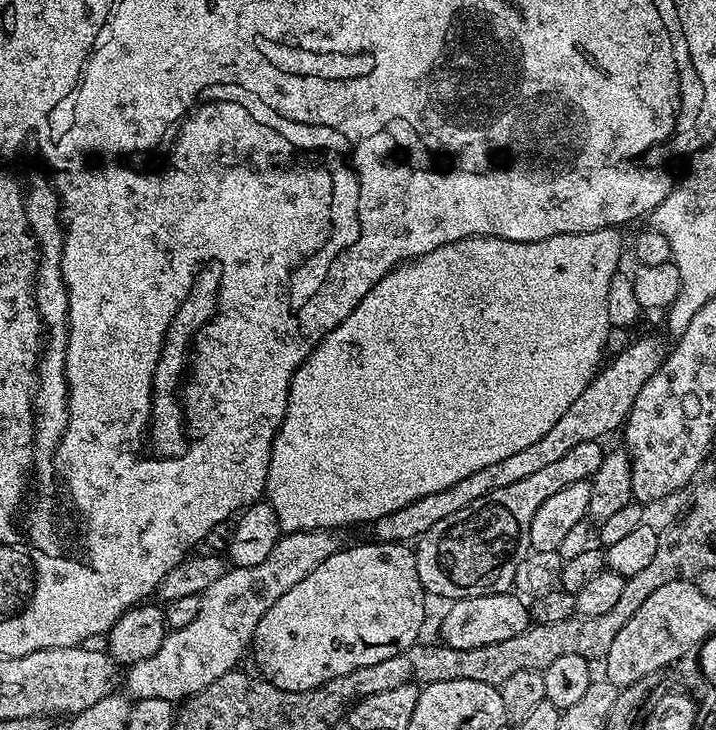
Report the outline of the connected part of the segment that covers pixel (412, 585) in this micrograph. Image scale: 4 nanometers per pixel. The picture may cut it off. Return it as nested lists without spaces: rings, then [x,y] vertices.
[[[367,542],[368,544],[356,544],[353,548],[341,547],[339,552],[335,552],[322,566],[314,566],[302,582],[295,586],[290,586],[266,614],[262,614],[262,622],[258,622],[258,630],[254,630],[254,652],[256,648],[256,664],[259,675],[270,681],[278,690],[290,690],[291,692],[305,692],[311,688],[322,686],[339,676],[350,674],[362,666],[374,666],[374,662],[386,662],[386,658],[394,658],[394,654],[402,654],[411,644],[417,643],[421,639],[420,631],[424,628],[424,600],[426,593],[422,582],[418,578],[418,566],[416,565],[415,551],[407,543],[403,544],[382,544],[379,542]]]

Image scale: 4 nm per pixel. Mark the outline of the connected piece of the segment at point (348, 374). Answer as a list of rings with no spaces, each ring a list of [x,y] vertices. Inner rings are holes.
[[[596,226],[591,230],[593,232],[552,234],[543,240],[503,240],[495,234],[473,234],[465,240],[438,246],[438,250],[430,250],[415,260],[405,260],[387,272],[370,294],[346,314],[342,323],[318,342],[290,382],[286,414],[272,443],[266,489],[266,502],[274,506],[281,529],[289,533],[309,532],[315,528],[344,530],[347,524],[371,525],[372,521],[394,514],[394,510],[418,498],[426,498],[426,494],[438,494],[438,490],[446,490],[446,486],[470,478],[474,470],[502,462],[502,458],[538,442],[538,438],[566,414],[570,402],[586,390],[598,366],[596,340],[603,338],[606,329],[606,294],[610,278],[621,267],[620,251],[626,244],[620,241],[615,227]]]

